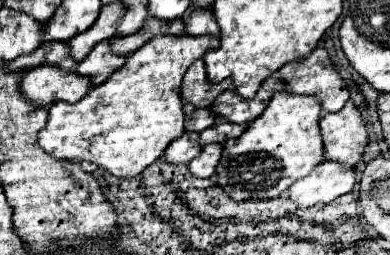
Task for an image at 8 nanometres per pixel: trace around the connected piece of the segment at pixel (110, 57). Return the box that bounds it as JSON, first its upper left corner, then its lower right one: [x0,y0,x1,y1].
[78,34,126,84]

